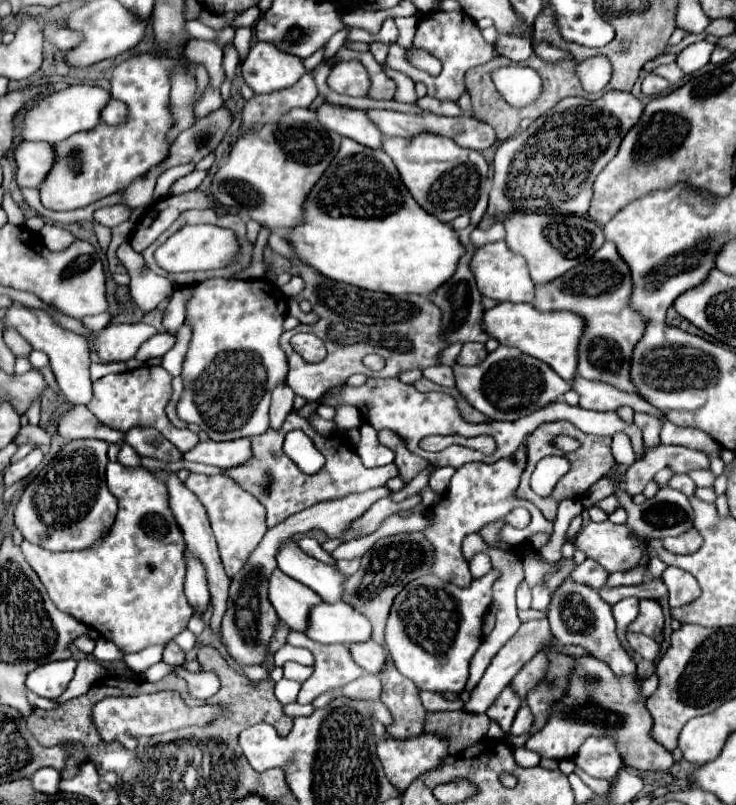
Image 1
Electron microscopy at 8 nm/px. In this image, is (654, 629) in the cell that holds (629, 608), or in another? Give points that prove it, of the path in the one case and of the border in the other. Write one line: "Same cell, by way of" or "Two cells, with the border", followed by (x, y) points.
Two cells, with the border (628, 631), (629, 625), (633, 624), (633, 621), (637, 618), (637, 615), (639, 615), (640, 600)

